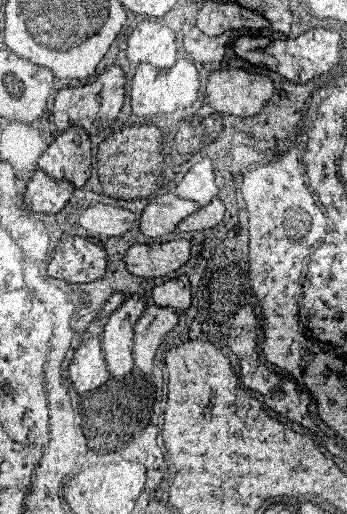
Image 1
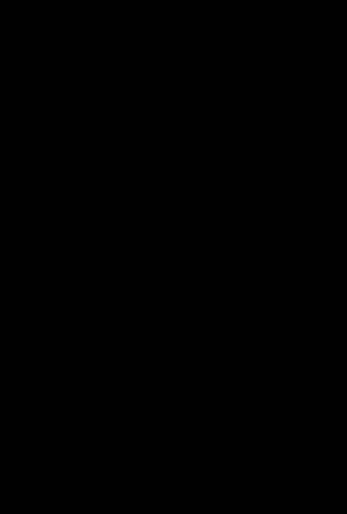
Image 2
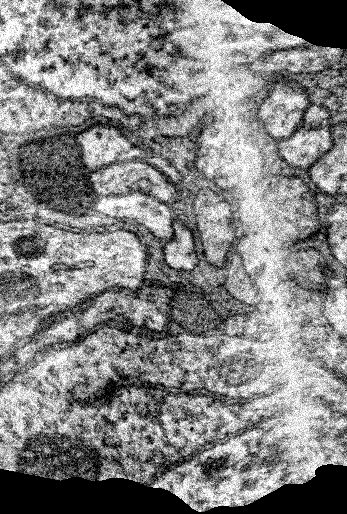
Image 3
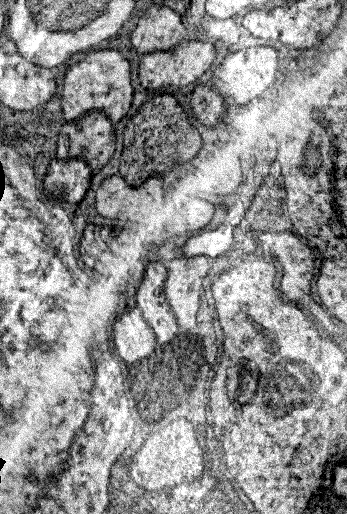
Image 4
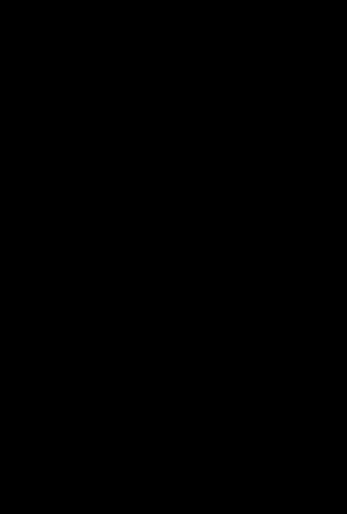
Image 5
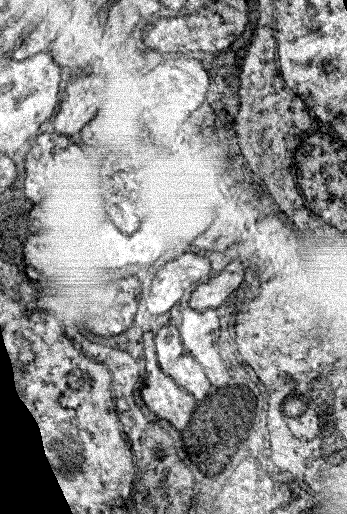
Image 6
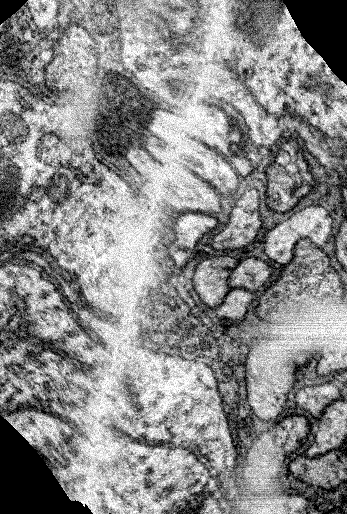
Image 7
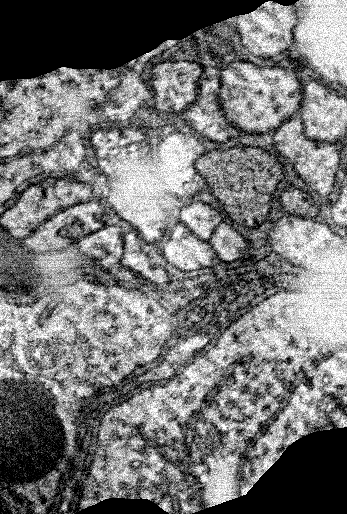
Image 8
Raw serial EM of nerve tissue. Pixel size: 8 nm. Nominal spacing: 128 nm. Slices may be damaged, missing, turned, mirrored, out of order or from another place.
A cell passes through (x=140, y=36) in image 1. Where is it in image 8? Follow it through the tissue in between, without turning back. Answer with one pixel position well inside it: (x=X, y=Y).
(x=326, y=115)

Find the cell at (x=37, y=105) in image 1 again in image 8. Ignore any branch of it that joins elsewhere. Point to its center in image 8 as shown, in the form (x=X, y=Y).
(x=265, y=25)

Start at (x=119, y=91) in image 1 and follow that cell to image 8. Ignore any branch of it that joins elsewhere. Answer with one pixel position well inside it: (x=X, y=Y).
(x=254, y=100)

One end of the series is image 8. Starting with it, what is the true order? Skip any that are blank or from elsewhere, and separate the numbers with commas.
8, 7, 6, 4, 3, 1

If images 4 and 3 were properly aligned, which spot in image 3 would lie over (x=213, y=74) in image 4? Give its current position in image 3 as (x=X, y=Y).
(x=342, y=274)

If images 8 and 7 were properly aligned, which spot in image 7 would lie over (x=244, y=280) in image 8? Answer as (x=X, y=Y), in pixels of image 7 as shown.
(x=204, y=335)

